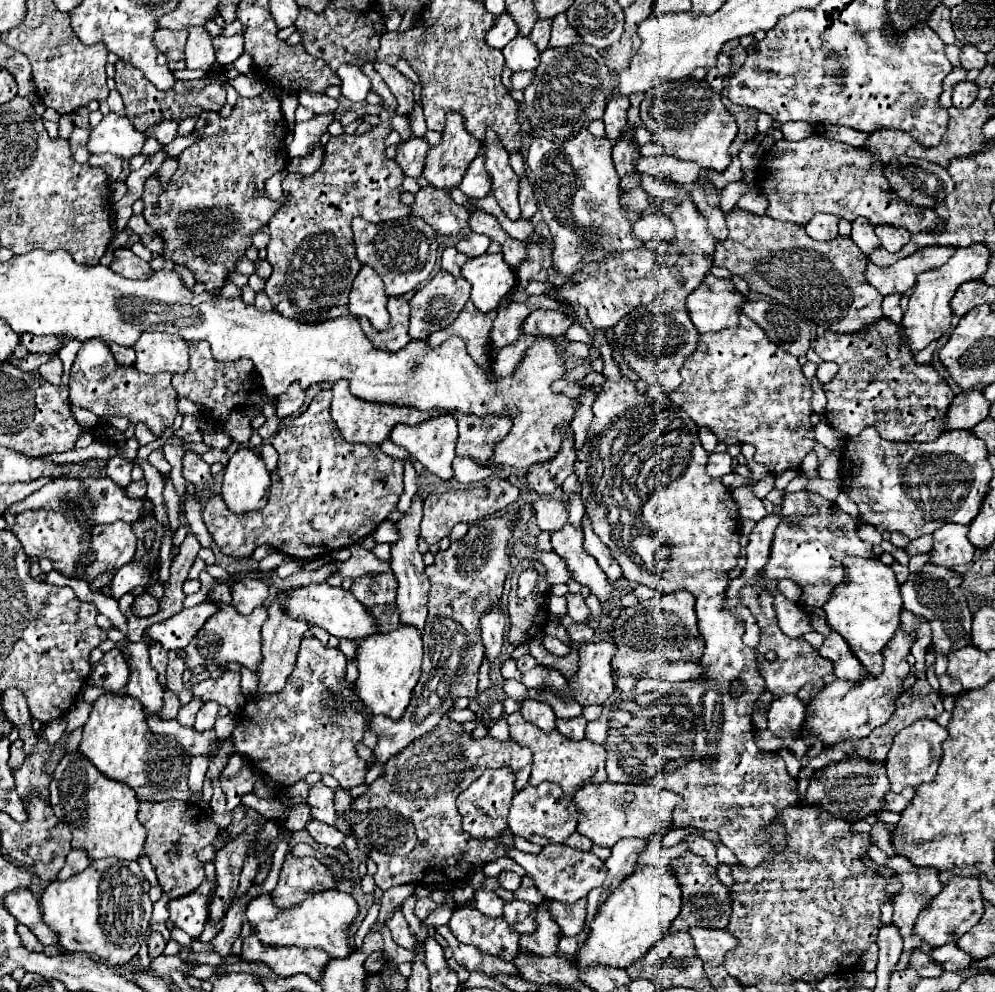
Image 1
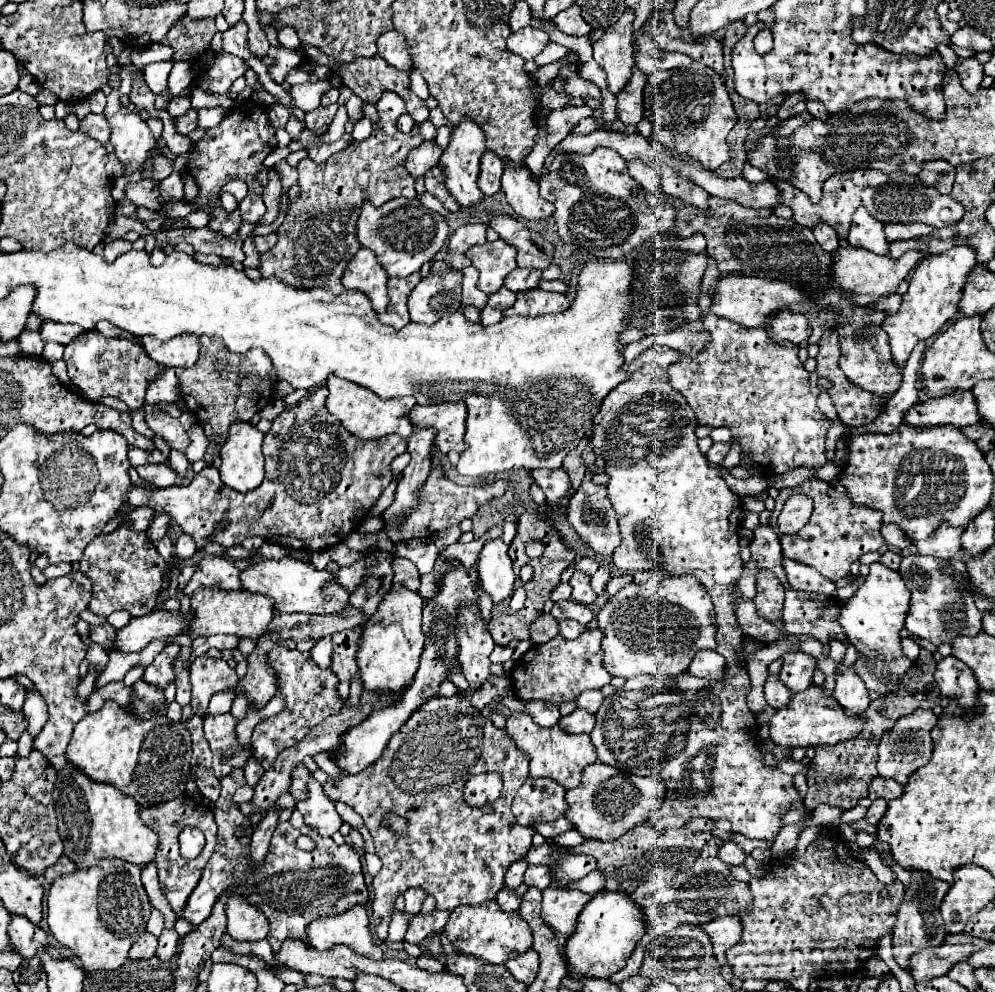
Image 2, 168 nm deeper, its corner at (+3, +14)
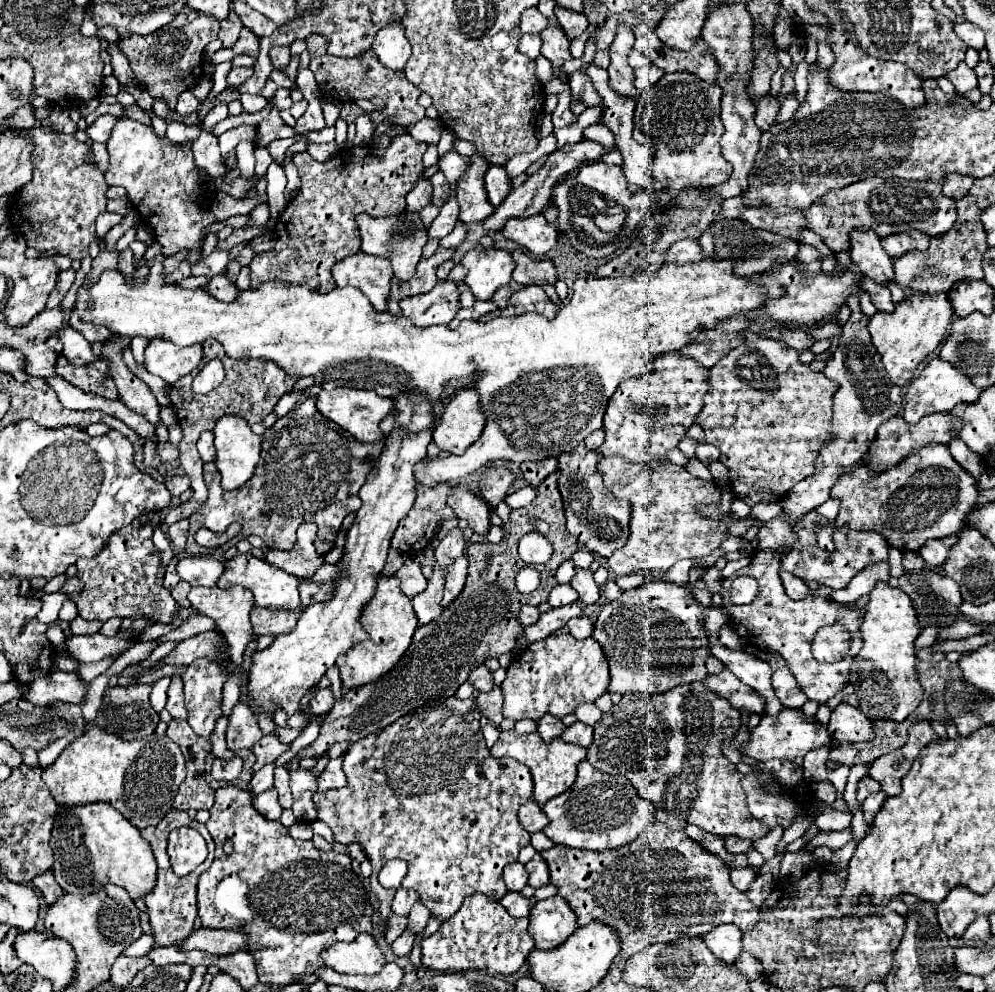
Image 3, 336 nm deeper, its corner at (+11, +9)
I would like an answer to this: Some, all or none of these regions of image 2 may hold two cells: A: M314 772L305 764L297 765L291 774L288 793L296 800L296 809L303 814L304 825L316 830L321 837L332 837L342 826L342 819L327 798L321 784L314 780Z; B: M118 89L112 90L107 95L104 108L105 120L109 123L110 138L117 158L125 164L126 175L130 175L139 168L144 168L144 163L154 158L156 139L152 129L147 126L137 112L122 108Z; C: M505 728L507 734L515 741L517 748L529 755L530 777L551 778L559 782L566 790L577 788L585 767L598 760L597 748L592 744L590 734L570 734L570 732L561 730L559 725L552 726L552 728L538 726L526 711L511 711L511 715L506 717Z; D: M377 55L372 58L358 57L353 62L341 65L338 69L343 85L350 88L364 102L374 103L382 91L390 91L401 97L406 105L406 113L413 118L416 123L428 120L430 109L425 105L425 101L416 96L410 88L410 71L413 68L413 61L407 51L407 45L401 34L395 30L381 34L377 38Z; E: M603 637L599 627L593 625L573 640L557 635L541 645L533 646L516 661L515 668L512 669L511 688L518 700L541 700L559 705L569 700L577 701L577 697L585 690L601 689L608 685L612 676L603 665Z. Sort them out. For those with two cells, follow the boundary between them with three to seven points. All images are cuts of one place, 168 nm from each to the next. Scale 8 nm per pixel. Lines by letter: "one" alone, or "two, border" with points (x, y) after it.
A: two, border (312, 778), (307, 782), (307, 797), (296, 801)
B: one
C: one
D: two, border (377, 55), (395, 69), (409, 73)
E: one

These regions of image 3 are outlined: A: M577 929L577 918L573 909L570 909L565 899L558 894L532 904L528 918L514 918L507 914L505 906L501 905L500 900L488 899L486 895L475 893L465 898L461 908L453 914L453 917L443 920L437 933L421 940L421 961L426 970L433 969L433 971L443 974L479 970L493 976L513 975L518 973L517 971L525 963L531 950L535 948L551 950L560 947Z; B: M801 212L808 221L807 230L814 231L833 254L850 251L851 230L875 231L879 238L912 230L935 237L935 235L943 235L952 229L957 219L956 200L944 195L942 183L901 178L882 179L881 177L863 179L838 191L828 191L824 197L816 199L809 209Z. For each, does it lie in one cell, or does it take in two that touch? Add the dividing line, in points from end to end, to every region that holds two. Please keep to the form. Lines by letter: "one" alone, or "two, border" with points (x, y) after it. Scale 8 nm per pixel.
A: two, border (528, 918), (527, 930), (532, 937), (535, 947)
B: one

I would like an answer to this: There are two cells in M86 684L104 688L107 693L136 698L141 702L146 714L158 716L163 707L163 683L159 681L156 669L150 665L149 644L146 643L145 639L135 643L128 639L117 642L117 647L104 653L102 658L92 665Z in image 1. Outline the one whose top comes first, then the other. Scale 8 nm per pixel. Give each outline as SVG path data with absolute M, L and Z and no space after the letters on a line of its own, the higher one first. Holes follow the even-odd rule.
M124 639L117 642L117 647L128 660L131 671L127 687L118 694L136 698L141 702L146 714L158 716L163 707L164 687L159 681L156 669L150 665L149 644L145 639L135 643Z
M112 648L103 654L102 658L92 665L86 684L104 688L107 693L119 693L128 685L131 677L127 659L120 648Z

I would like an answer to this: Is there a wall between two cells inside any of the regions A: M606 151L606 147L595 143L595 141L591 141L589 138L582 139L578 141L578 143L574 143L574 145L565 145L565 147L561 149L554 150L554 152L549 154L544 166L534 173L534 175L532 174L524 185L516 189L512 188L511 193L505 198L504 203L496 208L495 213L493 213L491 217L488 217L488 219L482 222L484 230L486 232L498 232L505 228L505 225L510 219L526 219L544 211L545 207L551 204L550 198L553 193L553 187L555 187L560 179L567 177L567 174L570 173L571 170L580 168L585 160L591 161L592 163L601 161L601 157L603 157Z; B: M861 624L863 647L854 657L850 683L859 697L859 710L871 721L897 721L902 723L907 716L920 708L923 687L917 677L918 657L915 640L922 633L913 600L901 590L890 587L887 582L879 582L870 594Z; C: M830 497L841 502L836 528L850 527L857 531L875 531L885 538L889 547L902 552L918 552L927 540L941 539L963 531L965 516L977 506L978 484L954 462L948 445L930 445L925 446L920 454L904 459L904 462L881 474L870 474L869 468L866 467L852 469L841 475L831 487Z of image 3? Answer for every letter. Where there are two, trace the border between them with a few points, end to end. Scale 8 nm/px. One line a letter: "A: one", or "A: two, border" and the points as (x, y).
A: one
B: one
C: one

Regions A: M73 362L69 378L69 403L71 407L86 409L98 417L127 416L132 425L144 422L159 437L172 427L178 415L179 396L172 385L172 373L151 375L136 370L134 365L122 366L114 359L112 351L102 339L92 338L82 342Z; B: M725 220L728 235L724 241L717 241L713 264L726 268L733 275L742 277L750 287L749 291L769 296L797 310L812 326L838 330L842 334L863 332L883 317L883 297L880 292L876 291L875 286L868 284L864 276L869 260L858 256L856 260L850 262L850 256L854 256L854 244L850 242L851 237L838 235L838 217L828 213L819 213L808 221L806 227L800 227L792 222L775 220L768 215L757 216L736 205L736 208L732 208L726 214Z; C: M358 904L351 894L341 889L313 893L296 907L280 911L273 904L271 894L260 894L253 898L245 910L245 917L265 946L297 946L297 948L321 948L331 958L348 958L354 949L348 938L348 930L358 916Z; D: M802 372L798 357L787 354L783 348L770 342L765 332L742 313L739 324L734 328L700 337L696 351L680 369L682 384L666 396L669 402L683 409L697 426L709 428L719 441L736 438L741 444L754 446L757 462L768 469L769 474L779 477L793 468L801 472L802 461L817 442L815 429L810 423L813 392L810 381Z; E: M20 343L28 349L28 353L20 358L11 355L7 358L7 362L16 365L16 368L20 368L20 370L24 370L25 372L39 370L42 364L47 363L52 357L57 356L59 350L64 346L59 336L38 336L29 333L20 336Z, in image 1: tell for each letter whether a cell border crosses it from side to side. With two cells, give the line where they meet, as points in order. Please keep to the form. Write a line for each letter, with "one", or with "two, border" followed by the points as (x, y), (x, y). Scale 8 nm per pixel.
A: one
B: two, border (805, 227), (804, 230), (813, 239), (827, 240), (838, 236)
C: one
D: one
E: two, border (28, 353), (42, 353), (56, 353)

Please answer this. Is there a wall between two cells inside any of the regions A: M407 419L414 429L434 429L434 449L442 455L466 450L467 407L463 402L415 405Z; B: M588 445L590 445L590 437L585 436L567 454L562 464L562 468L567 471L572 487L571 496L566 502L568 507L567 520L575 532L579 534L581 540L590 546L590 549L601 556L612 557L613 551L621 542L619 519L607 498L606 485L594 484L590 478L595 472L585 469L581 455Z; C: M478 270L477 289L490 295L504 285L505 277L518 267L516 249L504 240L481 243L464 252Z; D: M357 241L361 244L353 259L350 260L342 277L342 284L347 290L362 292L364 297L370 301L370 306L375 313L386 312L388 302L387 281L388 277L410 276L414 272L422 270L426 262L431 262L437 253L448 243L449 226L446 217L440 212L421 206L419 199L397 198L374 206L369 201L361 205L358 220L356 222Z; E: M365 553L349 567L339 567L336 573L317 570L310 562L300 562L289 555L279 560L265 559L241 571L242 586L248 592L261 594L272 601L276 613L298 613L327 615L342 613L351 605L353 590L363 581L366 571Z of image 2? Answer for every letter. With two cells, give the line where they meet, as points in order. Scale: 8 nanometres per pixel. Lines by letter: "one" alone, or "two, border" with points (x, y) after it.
A: one
B: two, border (586, 470), (582, 481), (575, 491), (571, 493)
C: one
D: two, border (362, 247), (367, 247), (373, 252), (378, 263), (388, 276)
E: two, border (335, 573), (336, 579), (351, 593)

